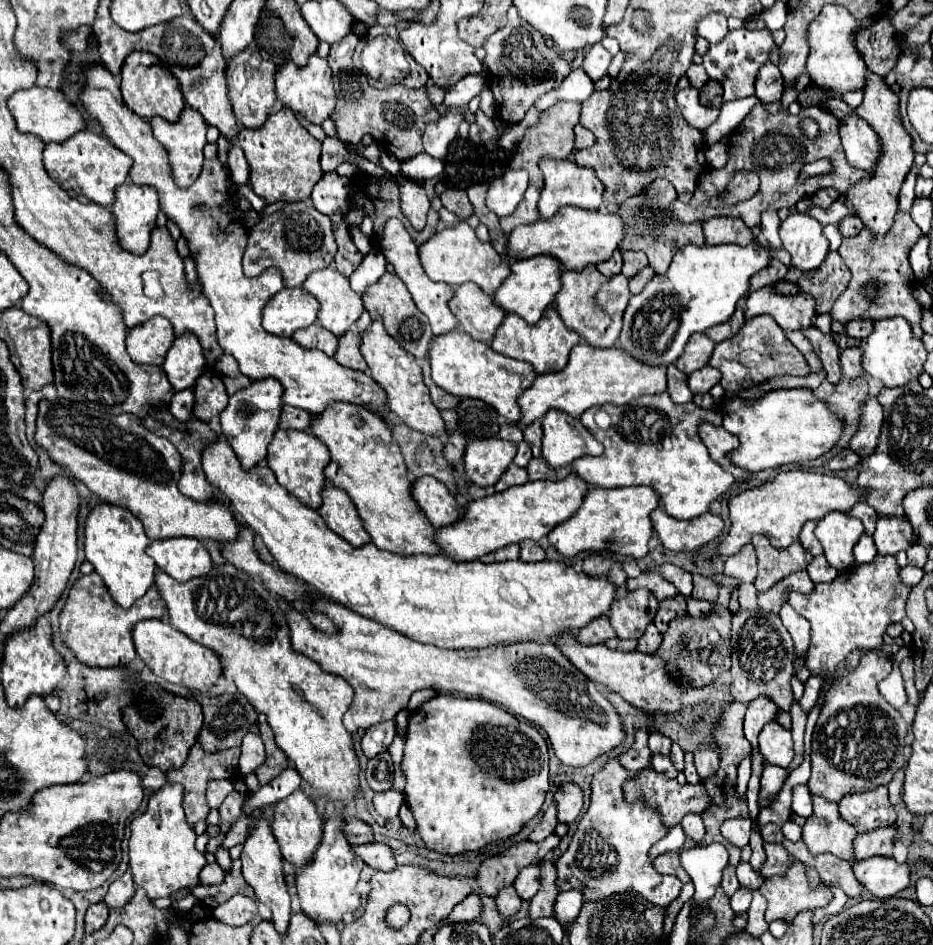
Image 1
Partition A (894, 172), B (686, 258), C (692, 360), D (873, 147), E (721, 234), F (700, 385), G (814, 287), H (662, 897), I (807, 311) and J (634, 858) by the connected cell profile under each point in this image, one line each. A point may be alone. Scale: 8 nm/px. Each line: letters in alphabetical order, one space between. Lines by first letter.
A
B
C
D
E
F
G
H J
I

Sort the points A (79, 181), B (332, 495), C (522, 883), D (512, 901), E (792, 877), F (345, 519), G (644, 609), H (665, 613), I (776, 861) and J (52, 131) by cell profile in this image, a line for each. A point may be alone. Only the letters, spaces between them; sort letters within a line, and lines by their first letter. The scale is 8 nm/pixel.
A
B F
C
D
E
G
H
I
J

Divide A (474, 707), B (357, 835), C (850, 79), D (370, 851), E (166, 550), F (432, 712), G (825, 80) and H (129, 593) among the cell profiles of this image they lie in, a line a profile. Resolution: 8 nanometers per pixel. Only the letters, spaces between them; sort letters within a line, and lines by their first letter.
A F
B
C G
D
E
H

